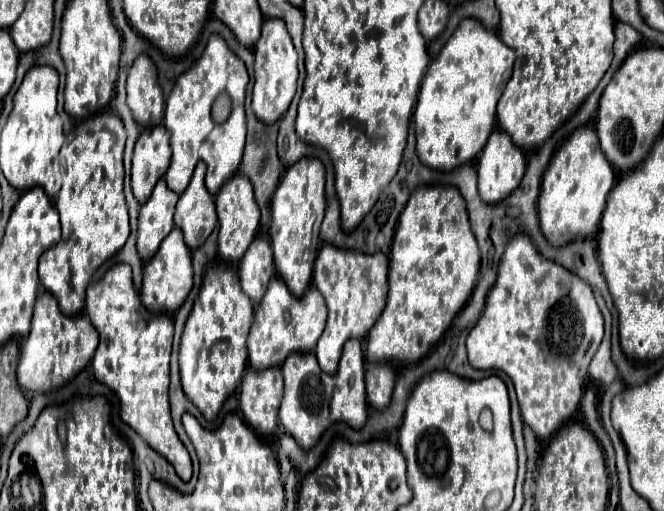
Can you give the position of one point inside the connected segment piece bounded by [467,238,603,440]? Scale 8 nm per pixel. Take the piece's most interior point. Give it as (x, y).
(541, 326)

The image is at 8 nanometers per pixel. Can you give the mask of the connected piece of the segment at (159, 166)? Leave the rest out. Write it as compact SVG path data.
M155 126L147 134L139 136L133 152L133 194L139 204L145 204L159 178L165 176L171 164L169 134L165 126Z

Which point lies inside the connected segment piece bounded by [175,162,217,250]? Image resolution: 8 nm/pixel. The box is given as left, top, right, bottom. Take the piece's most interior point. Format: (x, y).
(195, 216)

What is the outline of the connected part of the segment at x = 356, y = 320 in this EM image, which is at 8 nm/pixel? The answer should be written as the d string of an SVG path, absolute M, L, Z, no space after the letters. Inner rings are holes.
M325 244L319 250L313 270L313 284L325 298L325 304L329 308L329 318L325 332L317 342L315 358L325 374L335 374L343 344L351 338L361 340L383 312L387 302L387 268L389 260L381 252L365 256L351 250L339 250L329 244Z

